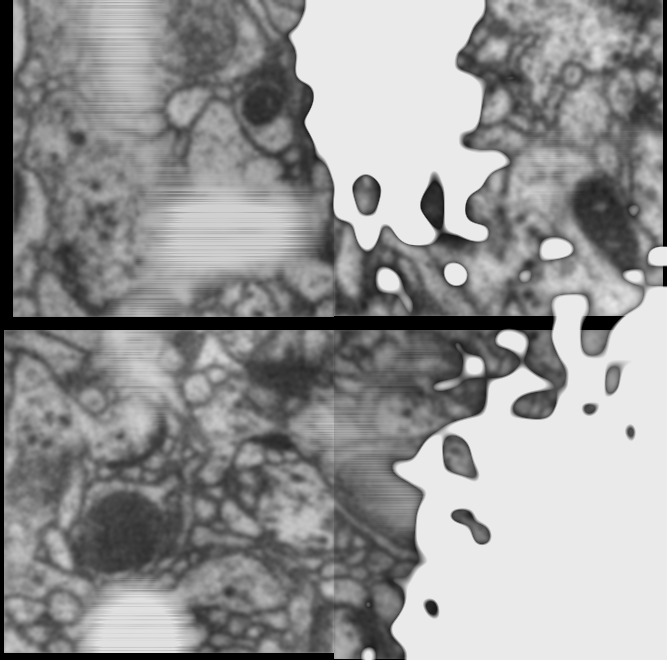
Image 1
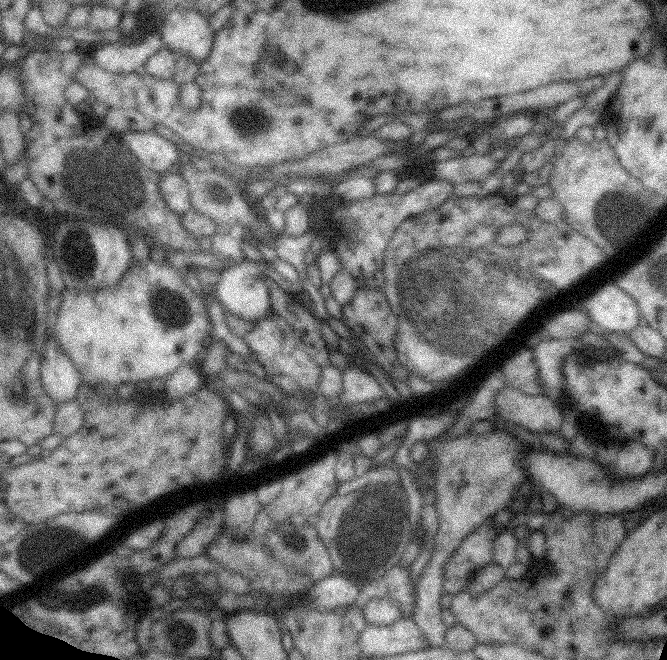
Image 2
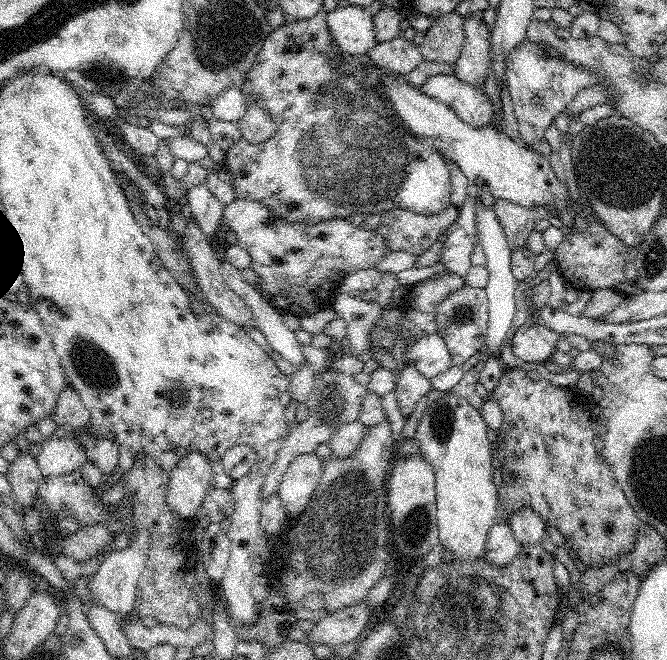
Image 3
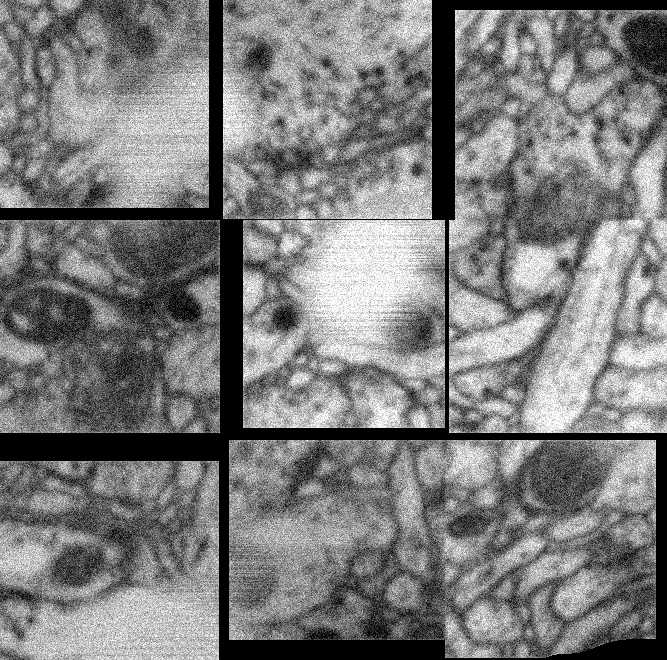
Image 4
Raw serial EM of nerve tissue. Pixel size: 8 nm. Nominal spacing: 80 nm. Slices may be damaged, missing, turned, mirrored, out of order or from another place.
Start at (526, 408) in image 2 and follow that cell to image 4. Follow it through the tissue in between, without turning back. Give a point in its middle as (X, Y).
(657, 318)

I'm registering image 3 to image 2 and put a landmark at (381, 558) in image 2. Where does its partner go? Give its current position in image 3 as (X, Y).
(636, 140)

